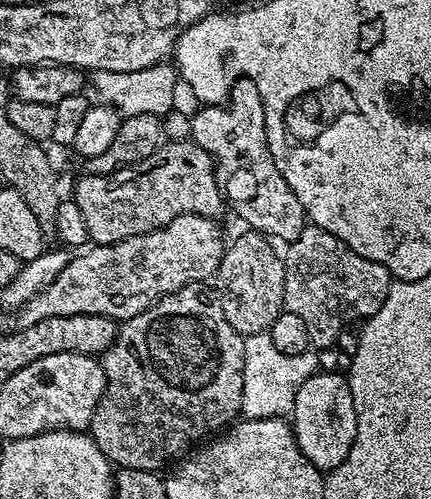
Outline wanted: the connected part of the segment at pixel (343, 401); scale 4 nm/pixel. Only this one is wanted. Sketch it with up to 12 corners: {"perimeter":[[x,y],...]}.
{"perimeter":[[316,372],[299,384],[291,425],[326,474],[357,434],[348,377]]}

